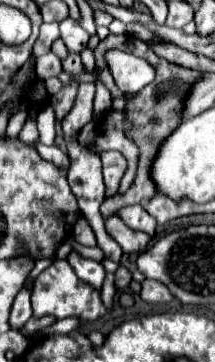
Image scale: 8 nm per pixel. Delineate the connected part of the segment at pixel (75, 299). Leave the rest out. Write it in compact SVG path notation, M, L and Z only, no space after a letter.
M54 260L36 280L32 290L32 310L34 316L54 316L54 318L78 318L80 322L96 322L106 314L106 308L100 300L100 292L90 284L82 282L74 268L66 260Z

